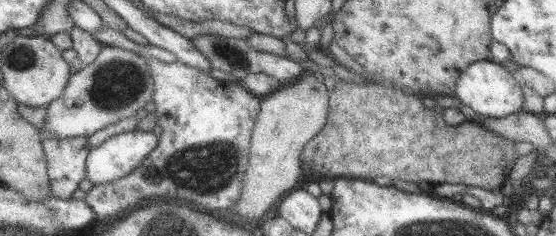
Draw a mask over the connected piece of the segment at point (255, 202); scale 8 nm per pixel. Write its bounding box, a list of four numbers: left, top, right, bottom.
[233,73,328,220]

